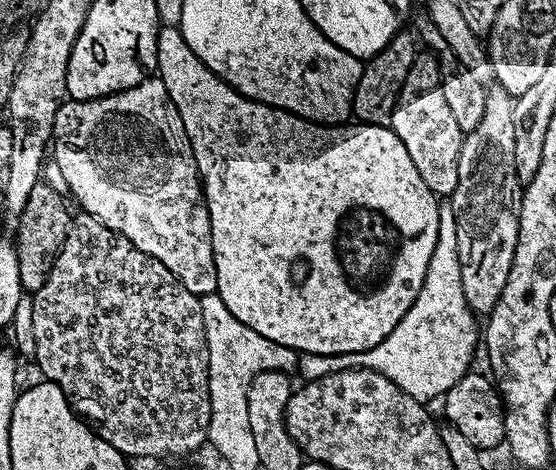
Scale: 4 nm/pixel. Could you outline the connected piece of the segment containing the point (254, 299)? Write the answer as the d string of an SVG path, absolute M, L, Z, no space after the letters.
M161 24L156 30L155 72L166 87L174 107L178 107L178 115L182 115L186 135L192 144L204 201L210 215L216 268L215 293L222 303L226 303L226 311L230 311L238 323L246 323L246 327L258 331L258 335L266 335L266 339L274 339L274 343L282 343L282 347L295 349L297 354L313 353L323 359L338 357L342 353L364 353L378 347L378 343L382 343L382 339L386 339L386 335L398 327L402 315L410 311L414 299L418 299L418 291L422 291L422 283L430 267L430 255L434 255L434 247L438 243L441 202L430 191L430 187L426 187L422 175L418 175L418 167L414 167L414 159L410 159L406 143L402 143L402 139L398 139L393 129L386 125L352 123L344 127L349 129L339 133L336 130L339 128L331 124L307 121L297 113L287 113L285 109L275 109L272 105L243 97L233 85L226 84L217 73L210 71L210 67L206 67L198 55L194 55L179 28L174 25Z

